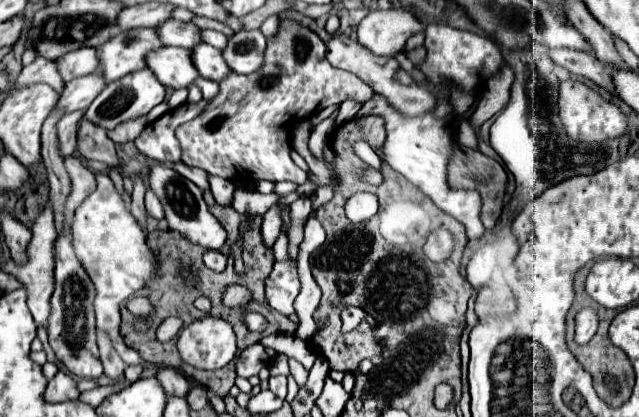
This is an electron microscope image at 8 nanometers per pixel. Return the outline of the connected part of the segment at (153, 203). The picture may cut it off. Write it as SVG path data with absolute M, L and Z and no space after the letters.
M147 189L145 193L145 207L147 207L147 213L155 219L163 219L163 207L161 207L161 201L153 195L151 189Z

